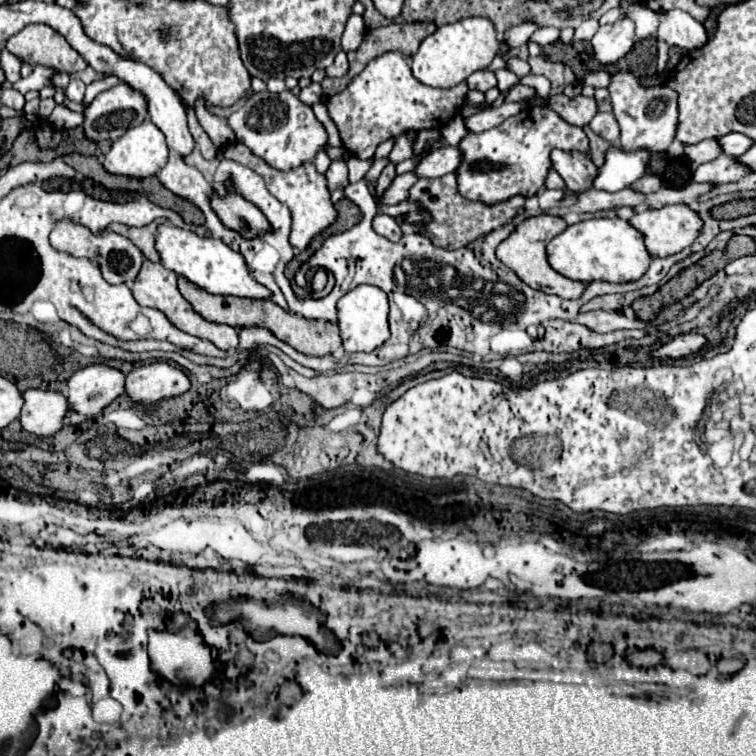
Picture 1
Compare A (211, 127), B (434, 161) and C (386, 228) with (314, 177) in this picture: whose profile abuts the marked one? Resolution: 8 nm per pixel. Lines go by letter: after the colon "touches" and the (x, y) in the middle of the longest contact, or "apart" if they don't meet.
A: touches (226, 144)
B: apart
C: apart

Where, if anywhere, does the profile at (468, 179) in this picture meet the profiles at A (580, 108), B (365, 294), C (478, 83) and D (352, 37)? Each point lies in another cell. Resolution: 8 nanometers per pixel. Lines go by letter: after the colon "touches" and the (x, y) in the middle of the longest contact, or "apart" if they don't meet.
A: touches (562, 117)
B: apart
C: apart
D: apart

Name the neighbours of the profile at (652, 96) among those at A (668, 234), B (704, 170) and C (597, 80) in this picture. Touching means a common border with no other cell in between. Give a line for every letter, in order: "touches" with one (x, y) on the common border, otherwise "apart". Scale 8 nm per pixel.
A: apart
B: apart
C: touches (609, 79)

